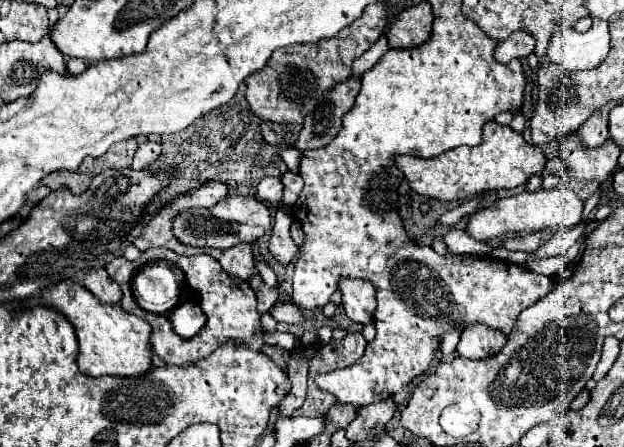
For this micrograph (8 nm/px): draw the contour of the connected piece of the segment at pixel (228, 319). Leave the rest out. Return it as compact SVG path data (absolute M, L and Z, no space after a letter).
M150 248L146 252L140 254L140 258L144 258L146 262L156 262L156 260L166 260L166 262L172 262L176 266L182 268L182 272L186 274L186 280L188 284L198 290L200 294L200 304L202 304L202 310L206 314L206 326L200 330L200 334L196 334L194 338L188 338L184 340L182 336L178 336L174 330L172 330L172 324L164 318L164 316L154 316L152 312L142 312L142 308L138 308L134 296L132 296L132 276L136 272L138 262L129 262L126 258L114 258L108 266L106 266L106 272L108 276L120 286L122 290L122 300L120 300L120 306L146 320L150 326L152 326L152 334L150 334L150 344L152 348L156 350L156 354L166 362L166 364L172 364L172 366L182 366L186 362L198 362L200 358L206 358L210 356L218 346L226 344L228 340L240 340L240 342L250 342L252 336L262 328L260 324L260 314L256 310L256 296L254 296L254 290L248 282L244 280L238 280L238 278L232 278L230 274L226 274L222 270L222 266L208 254L198 254L198 256L180 256L176 252L170 252L166 248Z

